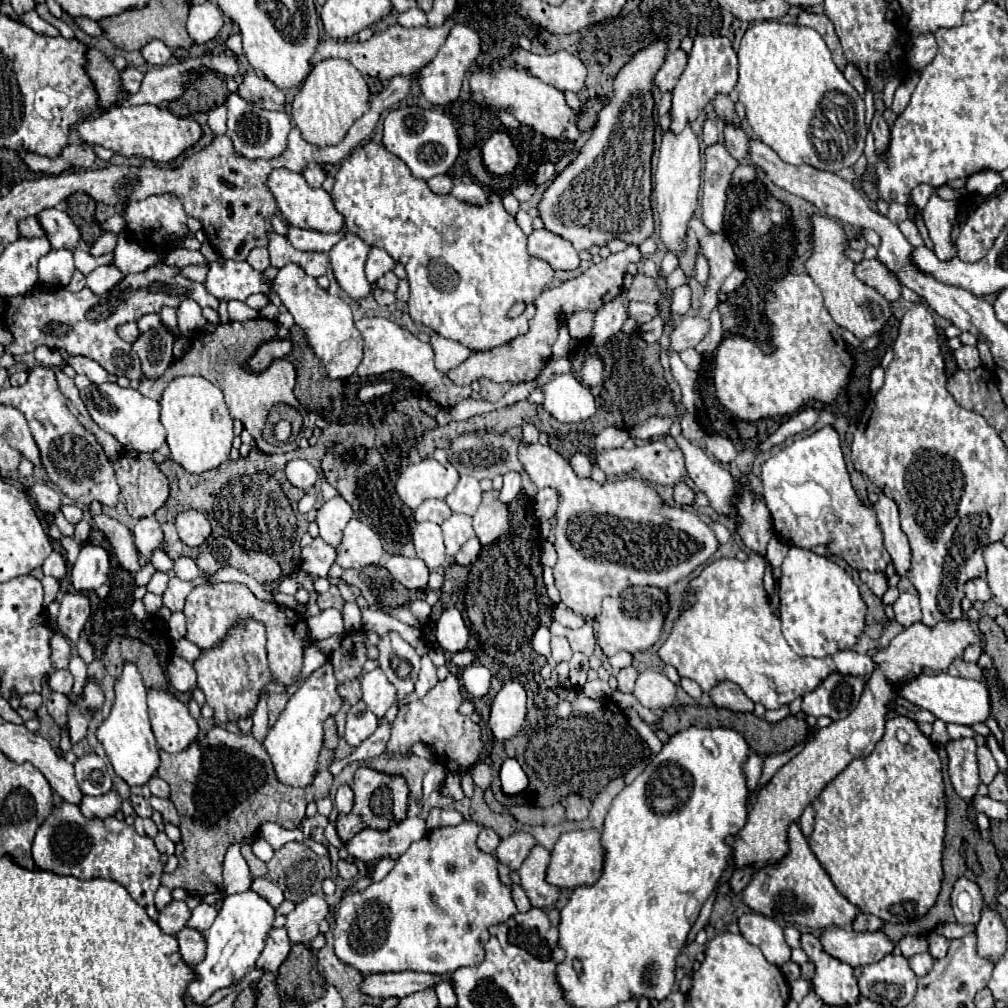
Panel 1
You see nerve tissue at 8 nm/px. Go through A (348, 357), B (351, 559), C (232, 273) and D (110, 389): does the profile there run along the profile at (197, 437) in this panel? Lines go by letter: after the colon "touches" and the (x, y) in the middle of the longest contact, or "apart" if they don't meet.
A: apart
B: apart
C: apart
D: touches (161, 421)

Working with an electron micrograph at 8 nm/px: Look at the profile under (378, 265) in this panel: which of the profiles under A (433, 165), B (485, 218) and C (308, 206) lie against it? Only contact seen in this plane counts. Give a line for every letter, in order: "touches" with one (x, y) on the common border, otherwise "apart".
A: apart
B: touches (385, 251)
C: apart

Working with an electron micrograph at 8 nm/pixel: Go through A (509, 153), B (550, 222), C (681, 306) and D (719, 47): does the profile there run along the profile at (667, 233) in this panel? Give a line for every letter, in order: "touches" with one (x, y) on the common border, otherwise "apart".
A: apart
B: touches (652, 186)
C: apart
D: touches (680, 131)

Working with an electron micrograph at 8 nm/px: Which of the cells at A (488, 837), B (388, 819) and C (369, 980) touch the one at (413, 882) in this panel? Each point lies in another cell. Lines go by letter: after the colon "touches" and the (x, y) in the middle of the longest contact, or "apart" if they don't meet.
A: touches (479, 848)
B: apart
C: touches (407, 970)

